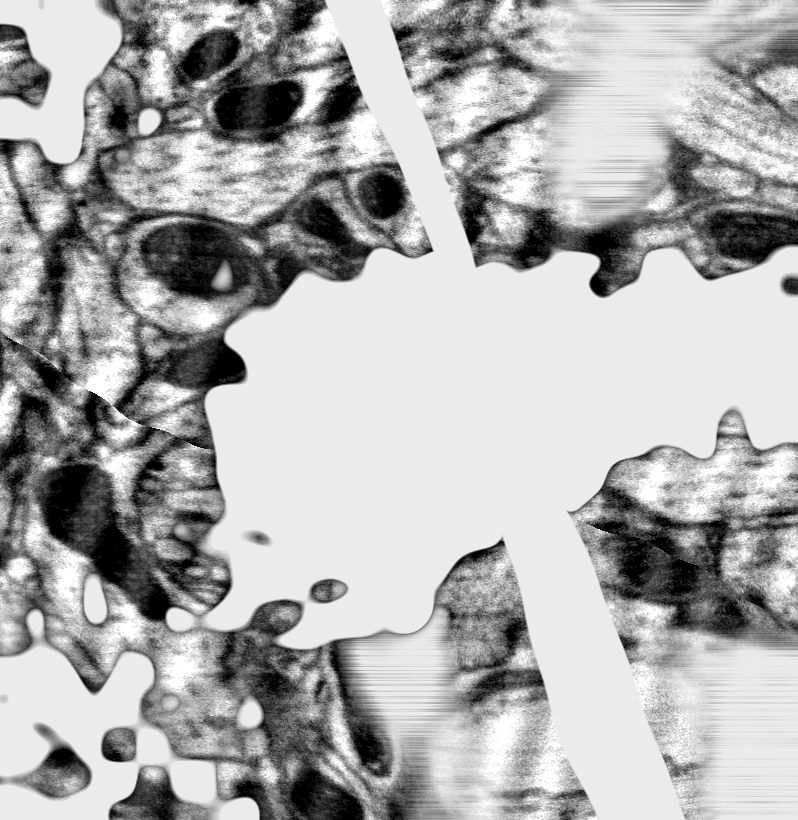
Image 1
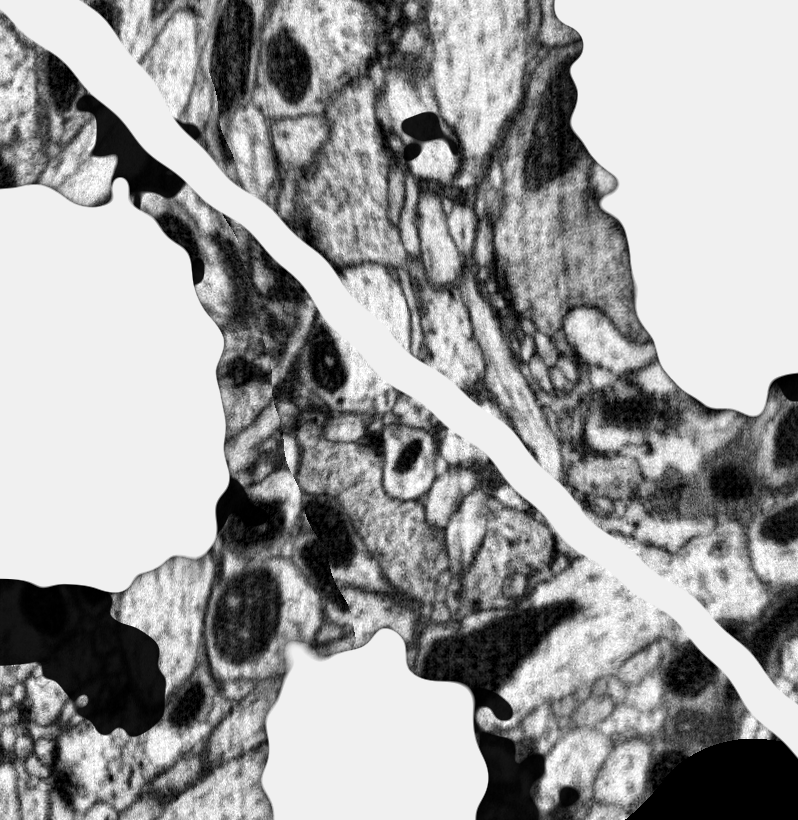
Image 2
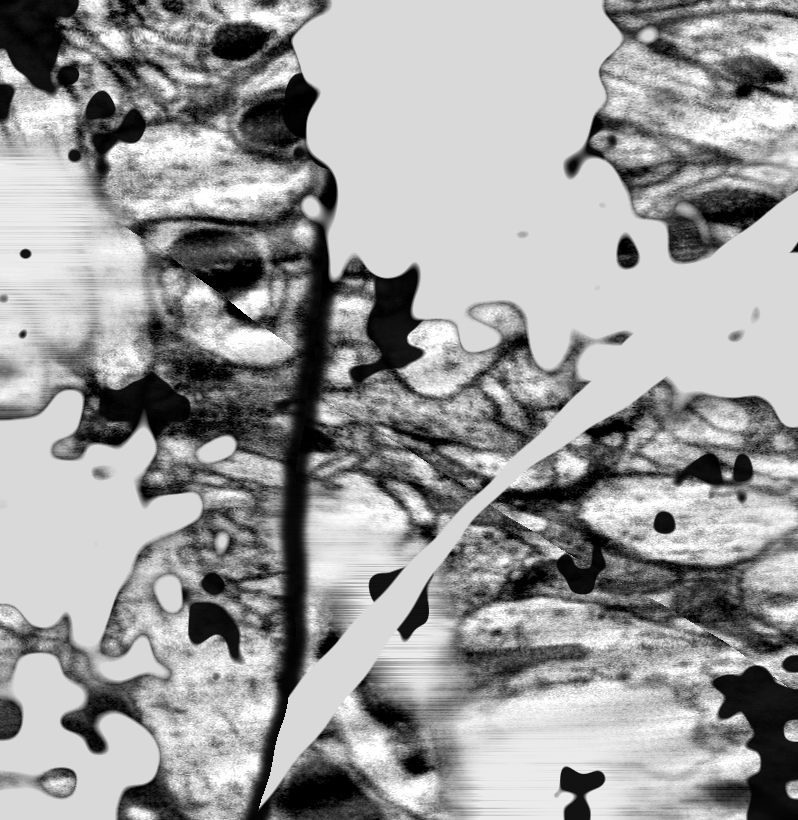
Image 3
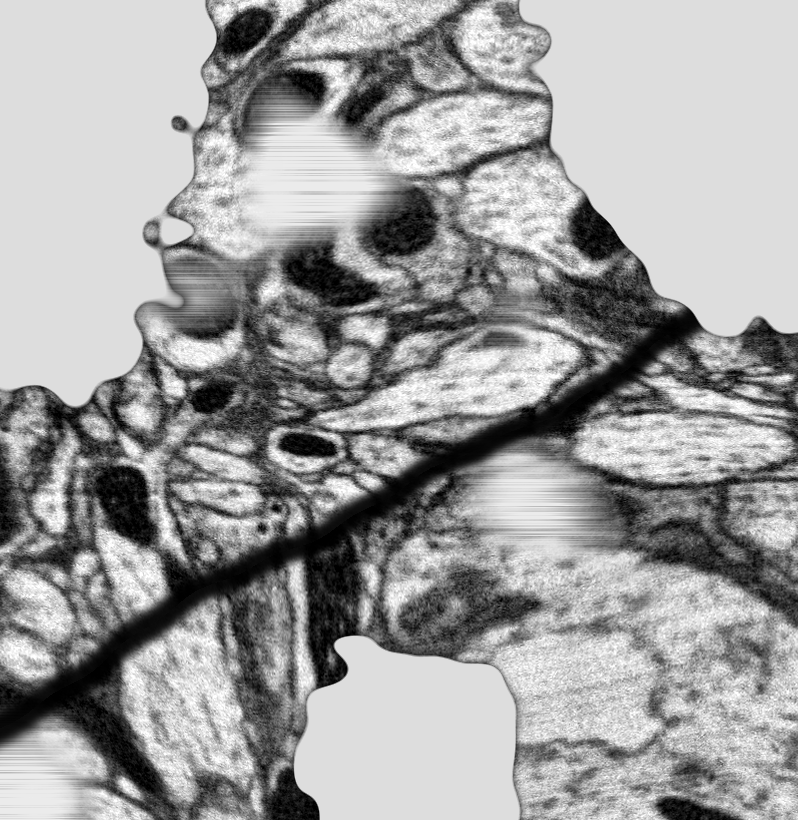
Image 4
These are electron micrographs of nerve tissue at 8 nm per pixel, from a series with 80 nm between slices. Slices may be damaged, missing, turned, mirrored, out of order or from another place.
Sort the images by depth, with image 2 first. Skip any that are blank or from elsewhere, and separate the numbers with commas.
2, 1, 4, 3

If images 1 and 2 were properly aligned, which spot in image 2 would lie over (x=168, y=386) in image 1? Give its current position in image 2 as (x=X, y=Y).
(x=364, y=569)

